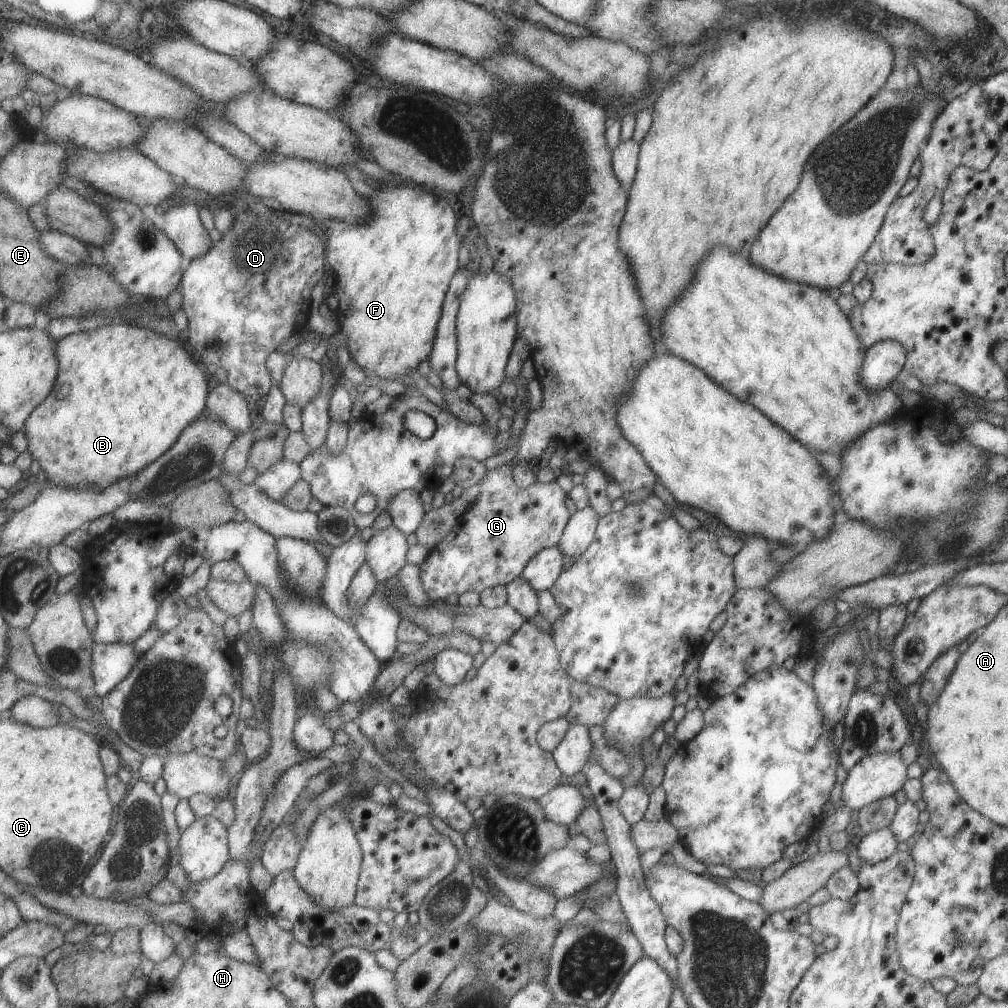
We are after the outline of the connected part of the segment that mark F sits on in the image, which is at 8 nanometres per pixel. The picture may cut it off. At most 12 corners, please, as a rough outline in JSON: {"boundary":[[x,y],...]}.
{"boundary":[[421,188],[323,234],[351,359],[429,360],[459,218]]}

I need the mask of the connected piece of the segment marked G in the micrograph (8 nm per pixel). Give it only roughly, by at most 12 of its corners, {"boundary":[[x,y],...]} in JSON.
{"boundary":[[514,462],[420,566],[433,602],[507,586],[570,519]]}

